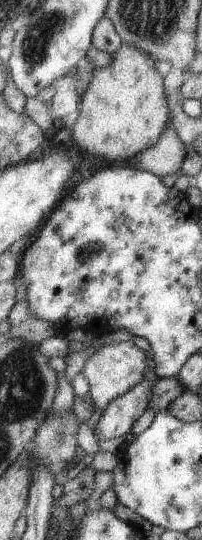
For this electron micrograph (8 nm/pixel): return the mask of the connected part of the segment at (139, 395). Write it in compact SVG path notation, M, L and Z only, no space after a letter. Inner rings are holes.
M144 380L127 394L112 400L104 410L94 434L100 440L108 440L127 435L136 420L151 406L156 380Z

